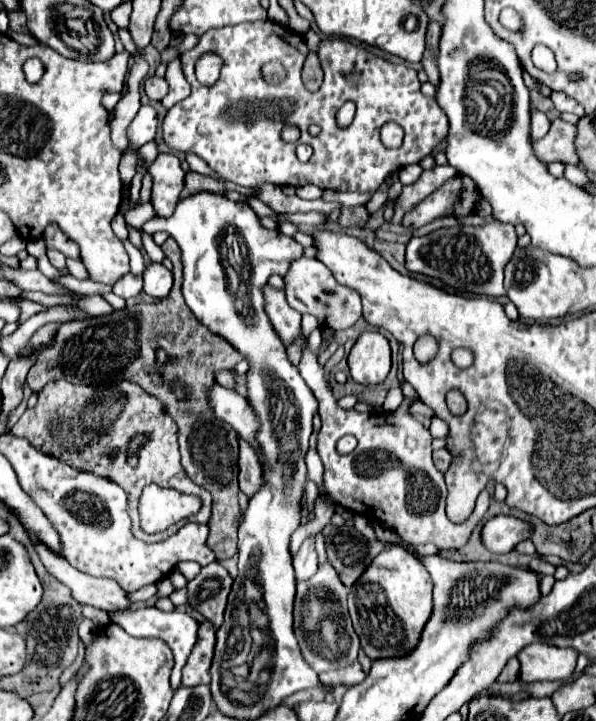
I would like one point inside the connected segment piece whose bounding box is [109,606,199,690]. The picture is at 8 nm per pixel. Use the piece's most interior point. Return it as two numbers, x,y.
179,629

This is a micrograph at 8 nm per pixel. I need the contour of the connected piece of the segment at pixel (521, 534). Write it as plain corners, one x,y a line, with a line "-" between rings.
495,516
483,526
483,544
495,552
511,552
519,542
531,538
531,524
515,516

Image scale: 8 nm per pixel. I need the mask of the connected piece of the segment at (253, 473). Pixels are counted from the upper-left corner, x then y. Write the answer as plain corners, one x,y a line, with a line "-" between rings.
241,440
239,442
239,486
241,486
241,492
245,492
247,498
251,498
261,488
261,484
265,484
265,478
263,478
257,454
249,448
249,444
245,444

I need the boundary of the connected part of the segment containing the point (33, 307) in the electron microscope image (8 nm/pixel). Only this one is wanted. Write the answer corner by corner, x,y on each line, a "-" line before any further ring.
15,300
15,304
21,308
21,318
19,318
19,322
25,322
25,320
31,318
33,314
45,310
45,306
41,306
41,304
37,304
37,302
29,302
29,300

